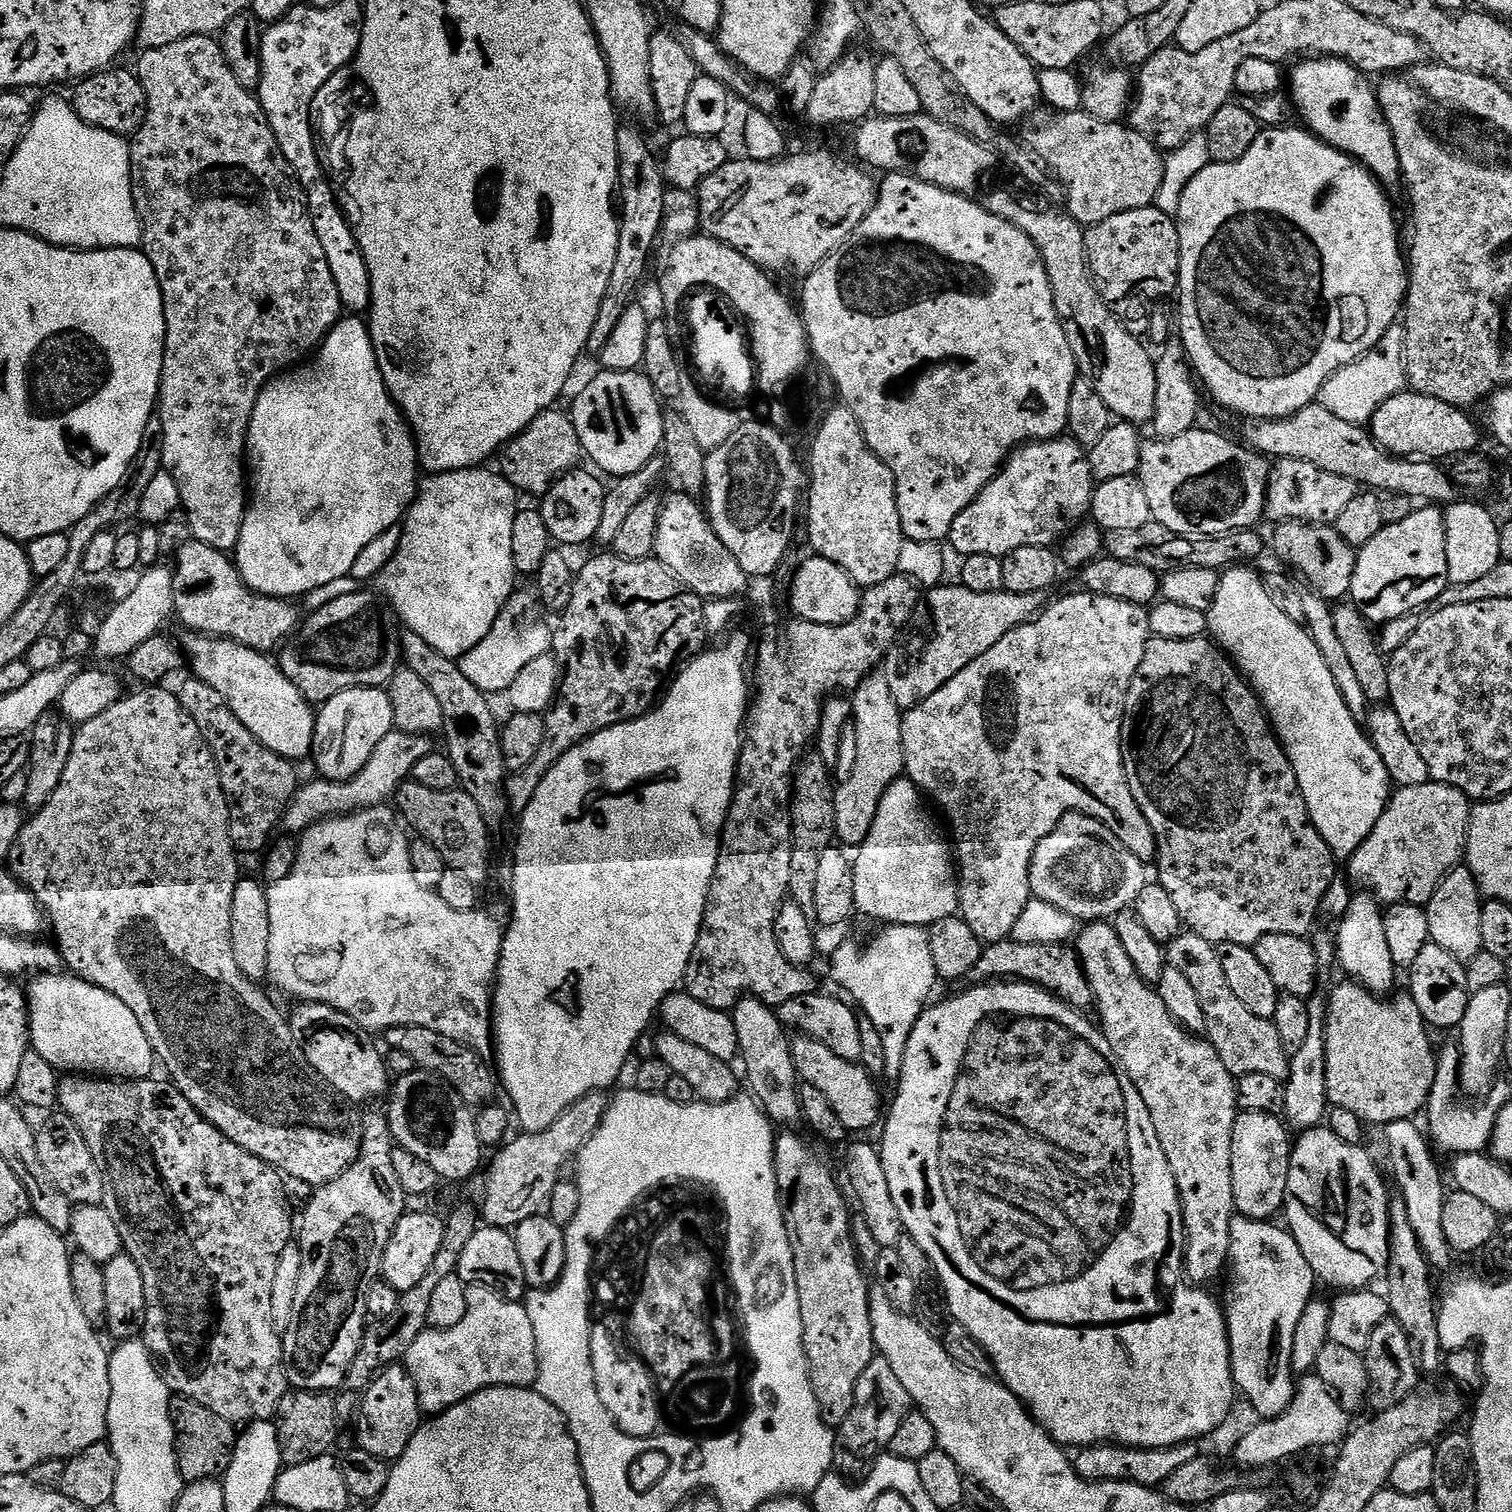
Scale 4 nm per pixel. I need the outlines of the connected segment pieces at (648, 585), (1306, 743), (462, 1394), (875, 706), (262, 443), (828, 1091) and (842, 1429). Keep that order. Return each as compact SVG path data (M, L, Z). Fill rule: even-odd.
M607 555L596 556L581 568L579 565L572 582L570 602L559 613L560 625L555 625L552 633L552 652L563 665L558 699L544 716L542 747L534 762L521 772L511 773L504 781L504 794L513 813L523 814L544 775L571 748L610 726L637 720L652 711L669 677L693 656L700 655L705 647L706 629L700 597L682 590L680 581L674 579L658 559L621 560L615 555Z
M1237 566L1221 575L1214 602L1206 613L1207 631L1219 651L1231 661L1237 673L1256 693L1317 836L1321 837L1333 857L1351 858L1356 855L1370 830L1374 830L1388 804L1390 788L1382 779L1386 774L1384 763L1375 751L1367 750L1361 756L1356 753L1352 745L1352 724L1348 721L1349 709L1336 687L1335 678L1323 654L1316 648L1311 635L1301 625L1295 624L1270 597L1269 592L1267 594L1260 586L1252 570L1248 566Z
M468 1288L468 1305L462 1322L453 1328L425 1330L414 1338L414 1346L404 1355L402 1367L416 1387L416 1398L424 1414L439 1414L461 1404L487 1388L532 1388L536 1383L536 1339L527 1307L488 1288Z
M873 674L851 693L851 727L856 728L856 757L852 760L852 773L844 785L835 789L834 822L835 839L841 845L858 846L870 832L874 824L874 814L878 812L878 802L882 794L895 780L901 779L904 772L904 751L902 750L902 710L892 698L892 685L886 679L879 680Z
M342 318L328 331L328 337L316 349L314 359L308 363L295 370L285 371L279 378L265 384L258 394L258 402L248 423L246 464L250 469L250 503L244 509L244 525L234 549L234 563L249 590L262 596L302 598L310 590L318 590L318 586L326 586L349 575L358 554L362 554L362 550L366 550L366 546L370 546L378 534L397 527L403 521L418 487L418 457L414 438L400 409L388 395L388 387L378 370L367 323L360 318Z
M803 1034L792 1040L792 1057L797 1077L803 1083L814 1086L814 1090L818 1090L818 1094L830 1102L845 1133L864 1132L875 1126L876 1119L878 1124L882 1116L880 1092L876 1089L877 1081L864 1069L863 1064L838 1058L832 1050Z
M879 1354L873 1356L870 1366L862 1370L858 1386L854 1386L854 1399L846 1418L838 1426L836 1435L836 1453L833 1458L833 1469L848 1479L848 1482L865 1480L872 1472L872 1465L888 1452L890 1438L900 1425L902 1409L896 1400L905 1399L902 1382L890 1370L890 1362Z

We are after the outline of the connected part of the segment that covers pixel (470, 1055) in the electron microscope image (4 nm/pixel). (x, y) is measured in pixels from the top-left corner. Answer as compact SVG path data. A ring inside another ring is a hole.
M391 1028L389 1032L383 1033L382 1040L389 1045L389 1049L408 1055L421 1072L428 1072L429 1075L439 1078L455 1095L459 1096L465 1104L469 1106L484 1106L489 1103L492 1096L492 1080L494 1084L494 1072L484 1065L485 1057L477 1054L470 1048L465 1048L463 1044L454 1042L442 1034L434 1034L434 1030L425 1028Z

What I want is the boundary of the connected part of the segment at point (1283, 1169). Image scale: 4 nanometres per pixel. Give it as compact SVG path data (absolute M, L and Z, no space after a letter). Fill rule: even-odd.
M1267 1112L1237 1115L1232 1131L1230 1182L1232 1206L1239 1215L1268 1222L1273 1219L1275 1212L1277 1215L1283 1209L1289 1155L1290 1132L1279 1115Z

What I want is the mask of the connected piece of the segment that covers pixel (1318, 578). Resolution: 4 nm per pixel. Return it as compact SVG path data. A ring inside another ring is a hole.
M1291 520L1285 524L1277 524L1271 529L1270 548L1276 551L1276 556L1284 564L1289 564L1302 579L1305 580L1307 591L1316 593L1322 599L1335 602L1349 595L1352 591L1352 578L1356 569L1356 552L1345 543L1335 529L1322 524L1301 524L1299 520Z

